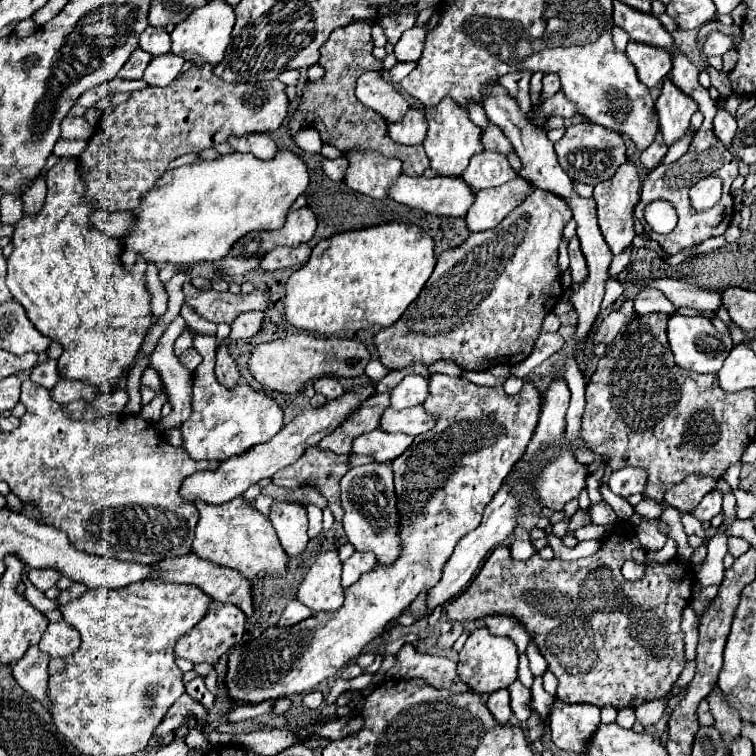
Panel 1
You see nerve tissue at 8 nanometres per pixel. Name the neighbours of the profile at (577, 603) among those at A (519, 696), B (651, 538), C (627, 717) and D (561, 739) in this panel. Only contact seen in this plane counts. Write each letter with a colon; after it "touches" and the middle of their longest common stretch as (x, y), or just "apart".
A: apart
B: touches (641, 547)
C: touches (625, 707)
D: touches (577, 702)

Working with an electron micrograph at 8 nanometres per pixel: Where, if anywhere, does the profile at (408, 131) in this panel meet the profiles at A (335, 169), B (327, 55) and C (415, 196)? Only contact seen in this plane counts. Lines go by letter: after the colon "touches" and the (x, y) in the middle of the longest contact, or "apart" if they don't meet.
A: apart
B: touches (398, 142)
C: apart

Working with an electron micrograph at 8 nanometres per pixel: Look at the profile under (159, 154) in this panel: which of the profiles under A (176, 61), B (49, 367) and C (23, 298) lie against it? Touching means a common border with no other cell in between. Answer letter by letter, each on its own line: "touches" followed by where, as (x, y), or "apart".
A: touches (164, 86)
B: apart
C: touches (86, 184)

